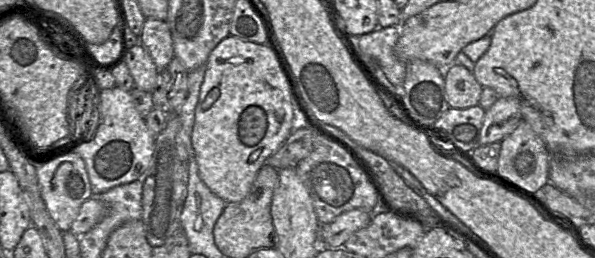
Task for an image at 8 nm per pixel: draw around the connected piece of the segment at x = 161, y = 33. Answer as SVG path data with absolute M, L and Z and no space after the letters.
M146 18L139 42L147 49L158 70L167 68L174 57L174 49L166 21Z

